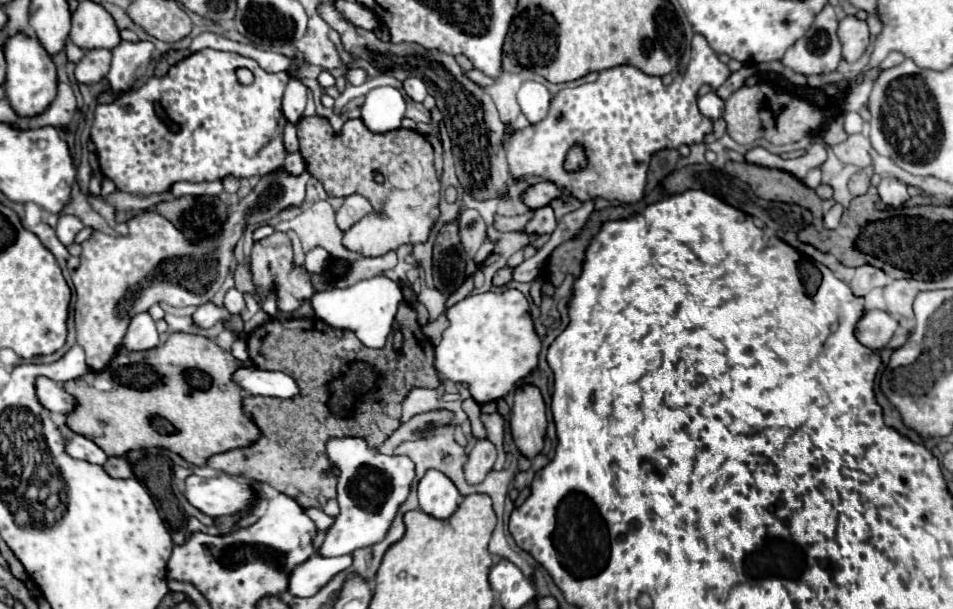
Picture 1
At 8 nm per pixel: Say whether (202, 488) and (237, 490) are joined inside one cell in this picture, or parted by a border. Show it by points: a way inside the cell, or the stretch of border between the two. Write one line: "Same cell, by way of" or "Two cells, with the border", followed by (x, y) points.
Same cell, by way of (220, 488)

